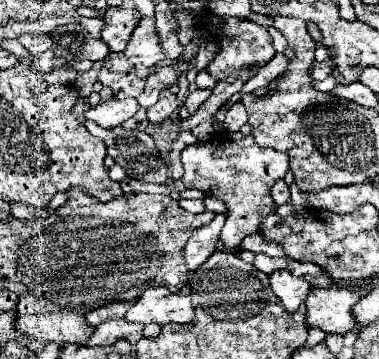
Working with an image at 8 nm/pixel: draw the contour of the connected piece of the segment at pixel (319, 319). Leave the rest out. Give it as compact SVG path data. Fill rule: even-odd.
M311 289L307 297L307 327L317 327L325 333L345 335L357 329L351 307L361 297L349 289Z

